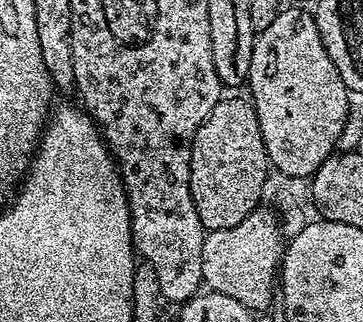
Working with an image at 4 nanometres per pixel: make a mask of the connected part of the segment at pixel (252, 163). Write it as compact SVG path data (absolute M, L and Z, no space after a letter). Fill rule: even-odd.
M222 97L195 132L191 144L191 196L206 231L235 228L262 205L271 165L259 128L257 109L248 97Z

